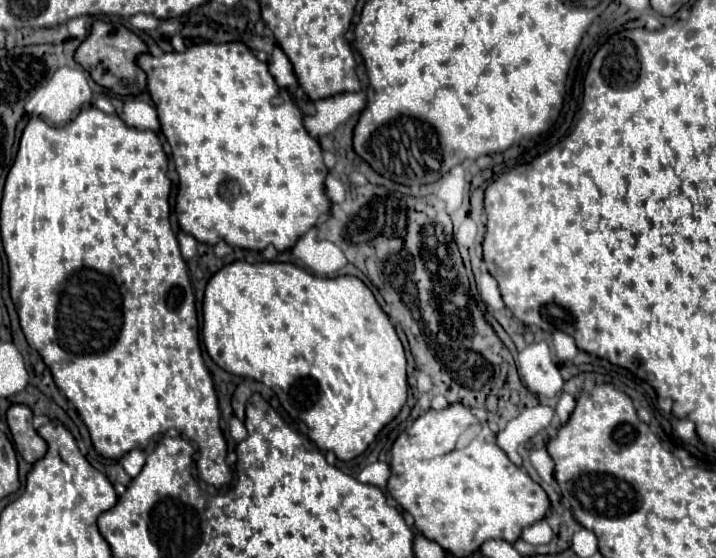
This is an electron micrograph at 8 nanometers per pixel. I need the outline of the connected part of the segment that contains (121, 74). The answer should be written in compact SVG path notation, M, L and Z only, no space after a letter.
M96 21L90 29L90 35L82 41L82 45L76 49L74 59L82 65L84 71L90 73L90 77L104 89L110 89L118 95L140 95L146 89L146 73L136 65L136 57L140 53L146 53L148 47L144 41L128 31L124 25L112 25L106 21Z

